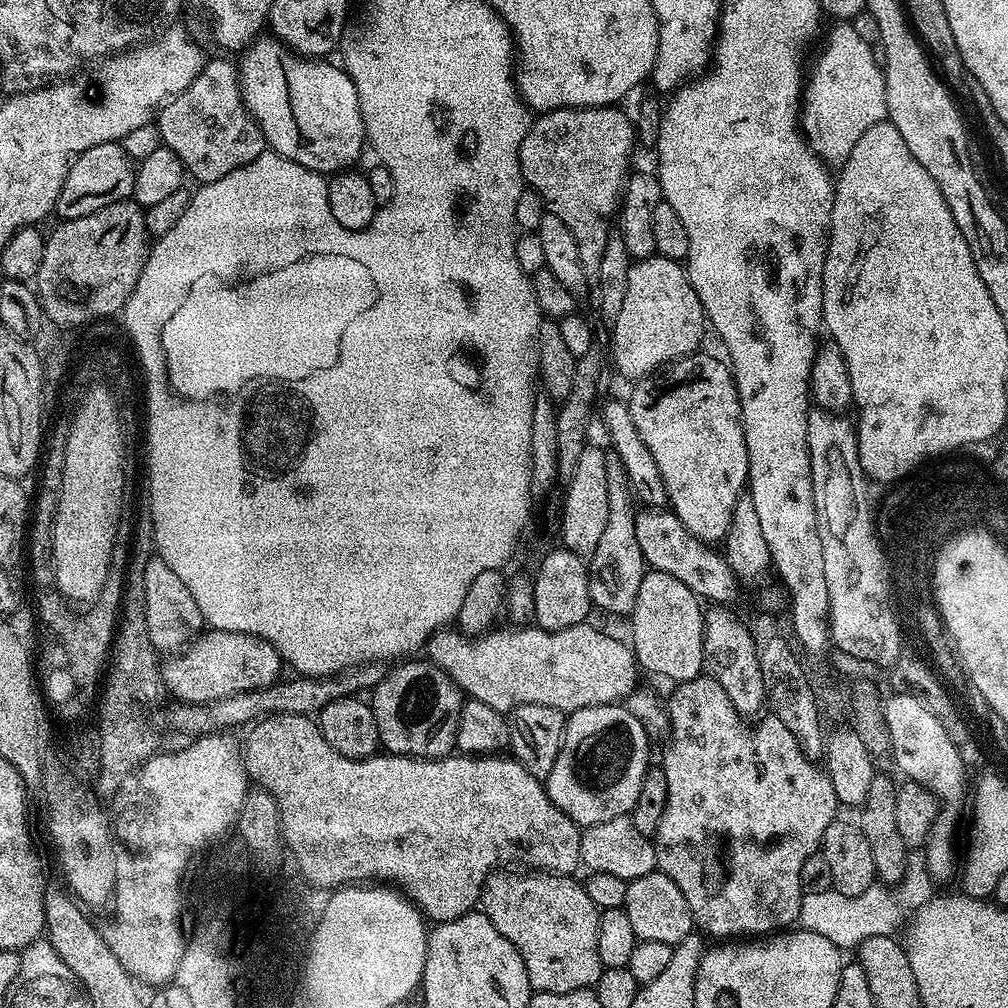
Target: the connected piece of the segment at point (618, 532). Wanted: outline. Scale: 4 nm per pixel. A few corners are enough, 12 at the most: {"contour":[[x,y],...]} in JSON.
{"contour":[[607,463],[606,530],[587,561],[597,609],[627,617],[646,565],[638,508]]}

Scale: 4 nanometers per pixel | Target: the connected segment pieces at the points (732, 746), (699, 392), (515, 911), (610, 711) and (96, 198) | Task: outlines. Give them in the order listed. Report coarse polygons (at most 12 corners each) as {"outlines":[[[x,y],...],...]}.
{"outlines":[[[677,683],[656,867],[709,937],[799,921],[834,782]],[[704,350],[626,400],[682,526],[723,541],[748,482],[731,367]],[[568,874],[484,881],[533,993],[595,989],[601,909]],[[625,706],[571,713],[546,778],[581,829],[629,815],[654,748]],[[119,143],[70,166],[55,215],[73,220],[129,199],[136,169]]]}

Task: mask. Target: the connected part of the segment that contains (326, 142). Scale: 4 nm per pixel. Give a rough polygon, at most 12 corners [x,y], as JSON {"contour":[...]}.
{"contour":[[275,38],[238,60],[265,145],[335,174],[366,152],[343,67]]}

